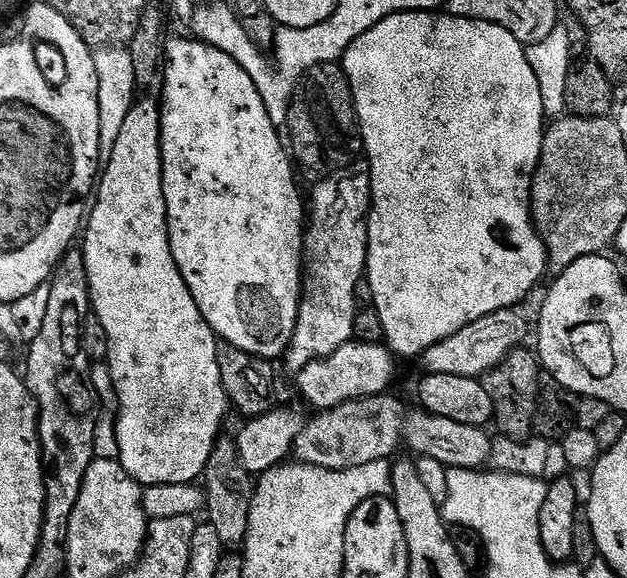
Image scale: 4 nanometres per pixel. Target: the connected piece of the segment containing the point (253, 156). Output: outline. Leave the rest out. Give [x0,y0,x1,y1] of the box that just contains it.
[160,36,306,358]

